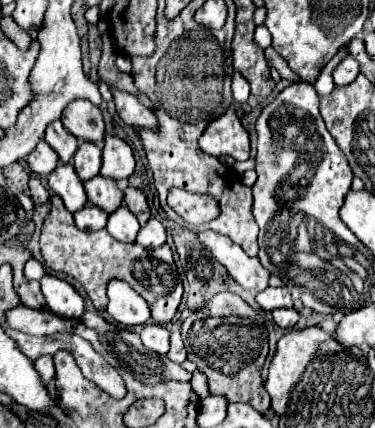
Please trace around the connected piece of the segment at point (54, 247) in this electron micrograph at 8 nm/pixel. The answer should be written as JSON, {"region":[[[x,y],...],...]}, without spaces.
{"region":[[[56,194],[50,198],[50,212],[42,226],[40,246],[42,246],[44,264],[50,270],[62,272],[66,276],[72,276],[76,282],[80,282],[97,310],[106,309],[107,284],[114,278],[128,282],[136,292],[140,292],[140,296],[148,302],[156,324],[168,324],[180,306],[182,280],[176,272],[176,264],[172,260],[168,244],[150,250],[150,248],[140,248],[136,242],[132,244],[116,242],[106,230],[96,230],[96,232],[78,230],[72,214],[64,208],[64,202]]]}

